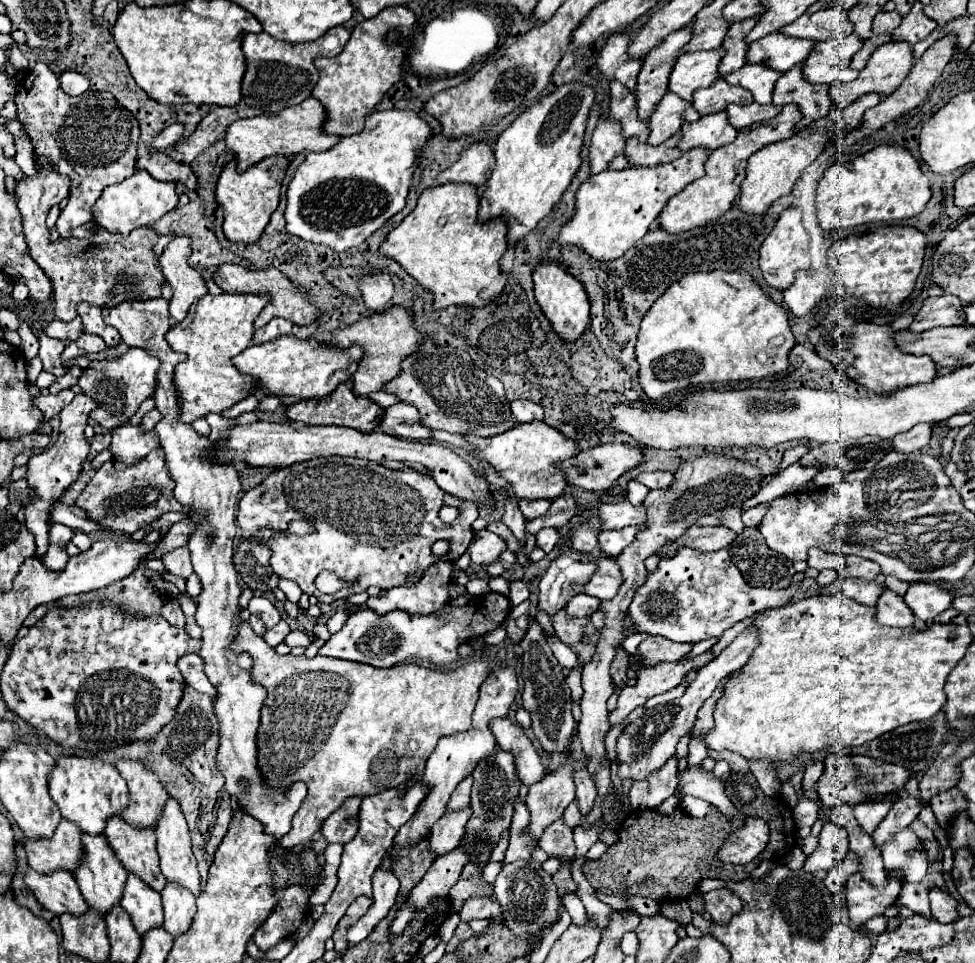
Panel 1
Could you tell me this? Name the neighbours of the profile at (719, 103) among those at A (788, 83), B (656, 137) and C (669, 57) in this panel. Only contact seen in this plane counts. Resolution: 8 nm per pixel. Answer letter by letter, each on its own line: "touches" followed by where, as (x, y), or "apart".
A: apart
B: touches (695, 109)
C: apart

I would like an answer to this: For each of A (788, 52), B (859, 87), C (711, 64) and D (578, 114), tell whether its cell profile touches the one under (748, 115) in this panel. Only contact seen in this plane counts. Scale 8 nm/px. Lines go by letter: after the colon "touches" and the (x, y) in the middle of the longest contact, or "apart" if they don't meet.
A: apart
B: apart
C: apart
D: apart

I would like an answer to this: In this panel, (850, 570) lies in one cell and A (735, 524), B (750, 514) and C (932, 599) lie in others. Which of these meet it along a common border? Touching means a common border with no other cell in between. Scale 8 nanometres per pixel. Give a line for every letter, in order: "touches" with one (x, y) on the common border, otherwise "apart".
A: apart
B: apart
C: apart

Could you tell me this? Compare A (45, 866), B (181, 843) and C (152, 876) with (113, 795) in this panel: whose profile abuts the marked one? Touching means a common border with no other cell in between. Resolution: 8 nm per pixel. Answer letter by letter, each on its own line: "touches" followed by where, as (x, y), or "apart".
A: touches (73, 822)
B: apart
C: touches (110, 817)

